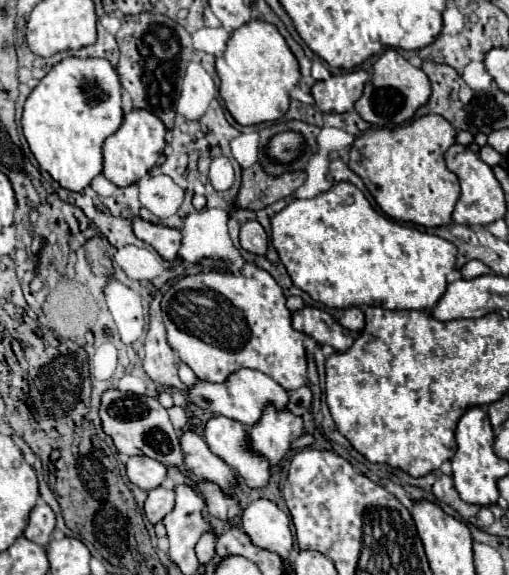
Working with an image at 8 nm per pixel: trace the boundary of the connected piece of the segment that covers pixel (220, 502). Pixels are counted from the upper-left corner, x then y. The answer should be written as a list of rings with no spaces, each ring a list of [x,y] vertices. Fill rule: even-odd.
[[[200,483],[200,489],[202,489],[202,493],[204,493],[208,511],[210,511],[214,517],[226,519],[226,521],[230,521],[232,525],[238,523],[240,517],[234,517],[234,519],[228,519],[228,517],[226,517],[226,511],[228,511],[230,505],[236,503],[236,497],[232,497],[232,495],[222,495],[222,491],[218,491],[218,487],[214,487],[214,483]]]

